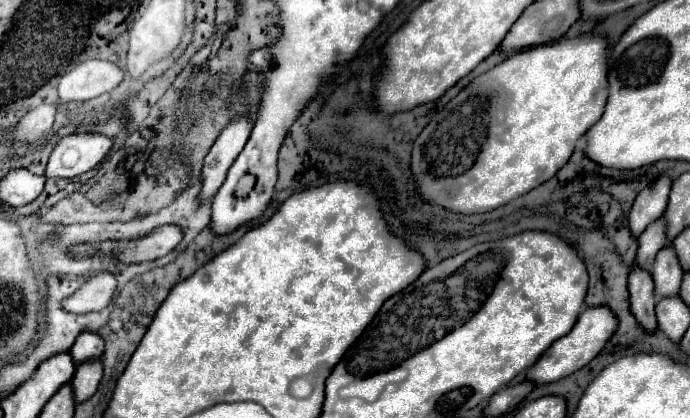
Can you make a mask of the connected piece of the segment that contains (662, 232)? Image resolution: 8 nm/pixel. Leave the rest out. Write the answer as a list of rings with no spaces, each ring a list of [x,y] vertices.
[[[658,218],[654,220],[638,238],[640,248],[638,248],[638,256],[636,262],[638,266],[642,266],[644,270],[650,270],[654,264],[654,258],[658,254],[658,250],[662,250],[666,246],[666,218]]]

